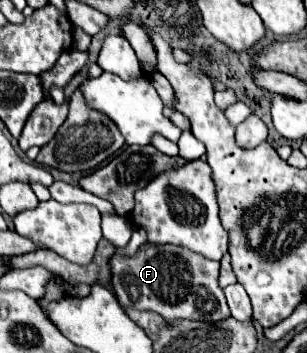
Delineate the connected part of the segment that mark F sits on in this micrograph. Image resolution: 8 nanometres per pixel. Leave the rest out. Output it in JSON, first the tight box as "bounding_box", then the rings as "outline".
{"bounding_box":[111,244,229,322],"outline":[[[143,244],[133,256],[115,254],[111,260],[111,282],[121,306],[133,306],[139,310],[151,310],[165,320],[207,320],[219,322],[229,314],[223,290],[217,284],[219,262],[191,252],[183,246],[159,246]]]}

